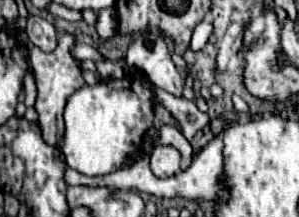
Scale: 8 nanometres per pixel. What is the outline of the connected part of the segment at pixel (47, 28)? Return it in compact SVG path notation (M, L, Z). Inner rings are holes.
M30 16L26 34L34 46L38 46L44 52L52 52L56 48L56 30L50 22L46 22L40 16Z

